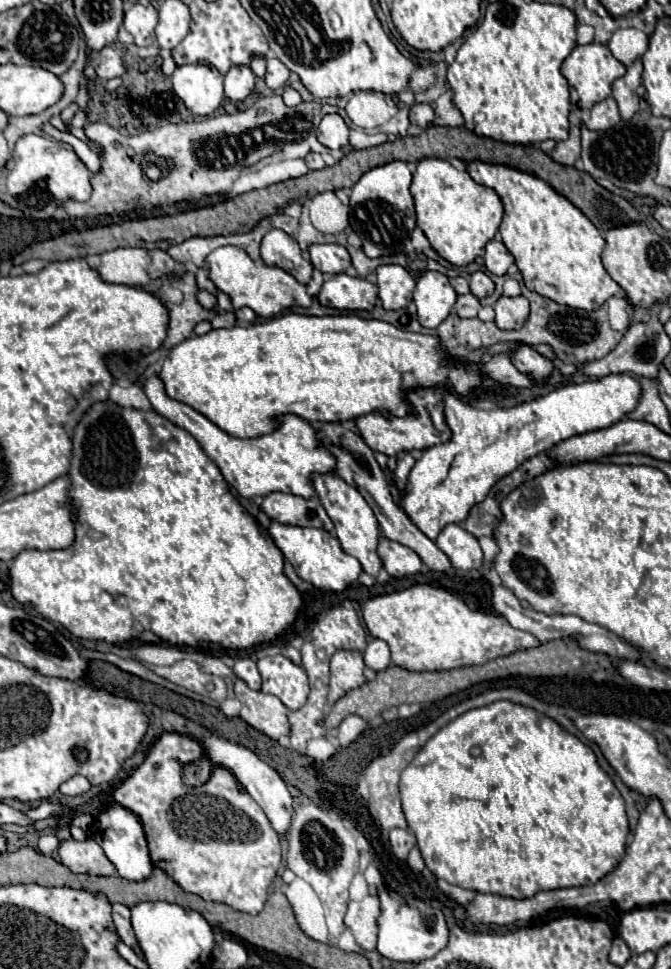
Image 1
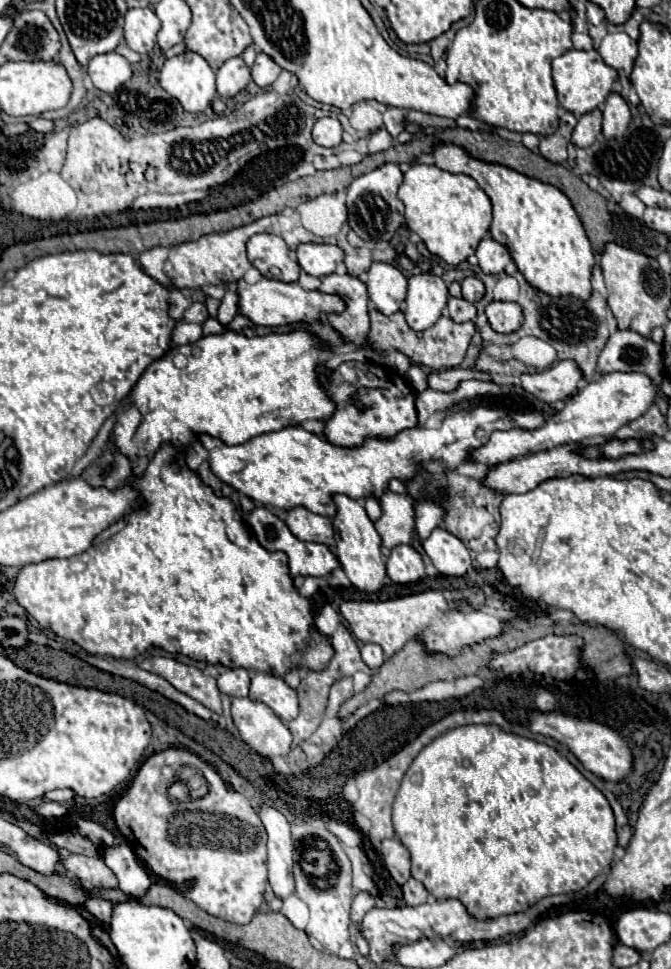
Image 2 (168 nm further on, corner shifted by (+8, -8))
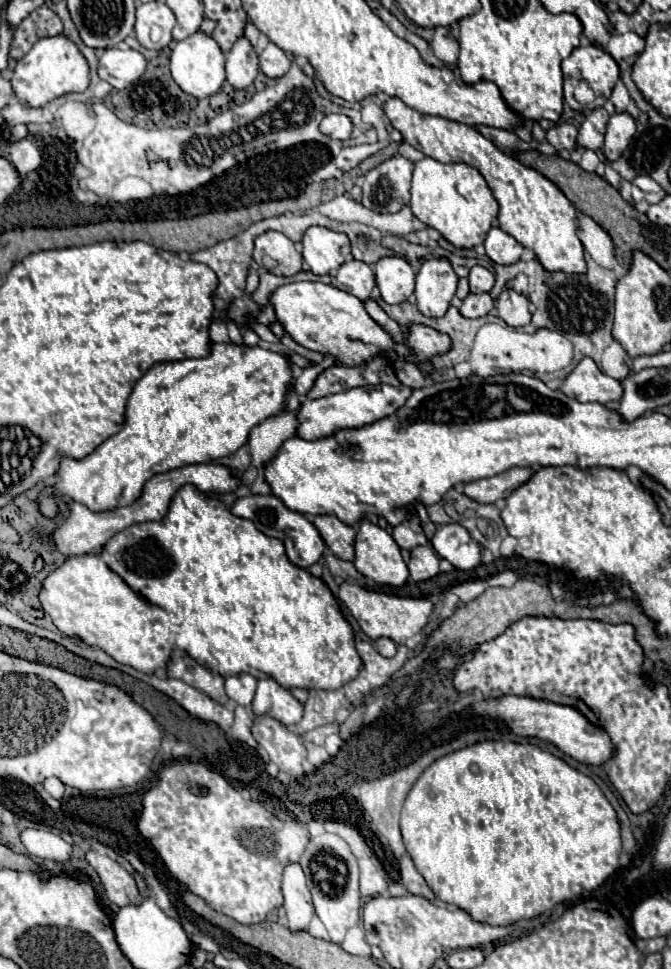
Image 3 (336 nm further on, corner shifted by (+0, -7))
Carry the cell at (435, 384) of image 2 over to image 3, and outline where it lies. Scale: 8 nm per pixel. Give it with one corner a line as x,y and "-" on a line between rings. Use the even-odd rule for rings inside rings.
395,360
395,362
393,362
393,370
395,370
397,378
401,380
401,384
405,384
405,386
409,386
409,388
421,388
423,382
425,382
421,370
419,370
413,362

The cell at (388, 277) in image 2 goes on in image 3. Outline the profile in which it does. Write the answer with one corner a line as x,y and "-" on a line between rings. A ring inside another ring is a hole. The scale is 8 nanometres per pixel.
387,256
375,264
375,282
387,304
409,300
415,288
415,272
401,256

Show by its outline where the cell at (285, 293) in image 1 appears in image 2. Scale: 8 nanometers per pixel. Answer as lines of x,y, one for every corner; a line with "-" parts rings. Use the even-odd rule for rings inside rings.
263,277
255,285
249,285
243,279
235,281
235,285
237,285
237,297
239,297
239,301
237,301
239,315
243,315
251,323
263,325
263,327
281,327
281,325
289,325
289,323
301,323
301,321
311,323
311,321
325,317
327,313
339,313
345,309
341,297
325,295
319,291
307,291
299,283
283,283
277,279

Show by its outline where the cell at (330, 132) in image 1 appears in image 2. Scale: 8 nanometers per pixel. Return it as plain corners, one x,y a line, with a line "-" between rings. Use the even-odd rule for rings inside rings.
333,115
323,117
323,119
315,121
313,141
321,147
337,147
341,143
341,133
343,133
343,127
337,121
337,117
333,117

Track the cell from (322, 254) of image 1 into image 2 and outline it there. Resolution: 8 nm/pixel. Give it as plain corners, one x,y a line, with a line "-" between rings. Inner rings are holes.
303,243
297,247
297,261
309,275
325,277
335,273
337,263
343,261
343,251
337,245

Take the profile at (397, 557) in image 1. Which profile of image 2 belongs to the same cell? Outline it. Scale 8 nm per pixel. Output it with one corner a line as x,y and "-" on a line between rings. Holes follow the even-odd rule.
397,545
387,559
387,575
393,583
413,583
423,577
423,559
411,545

